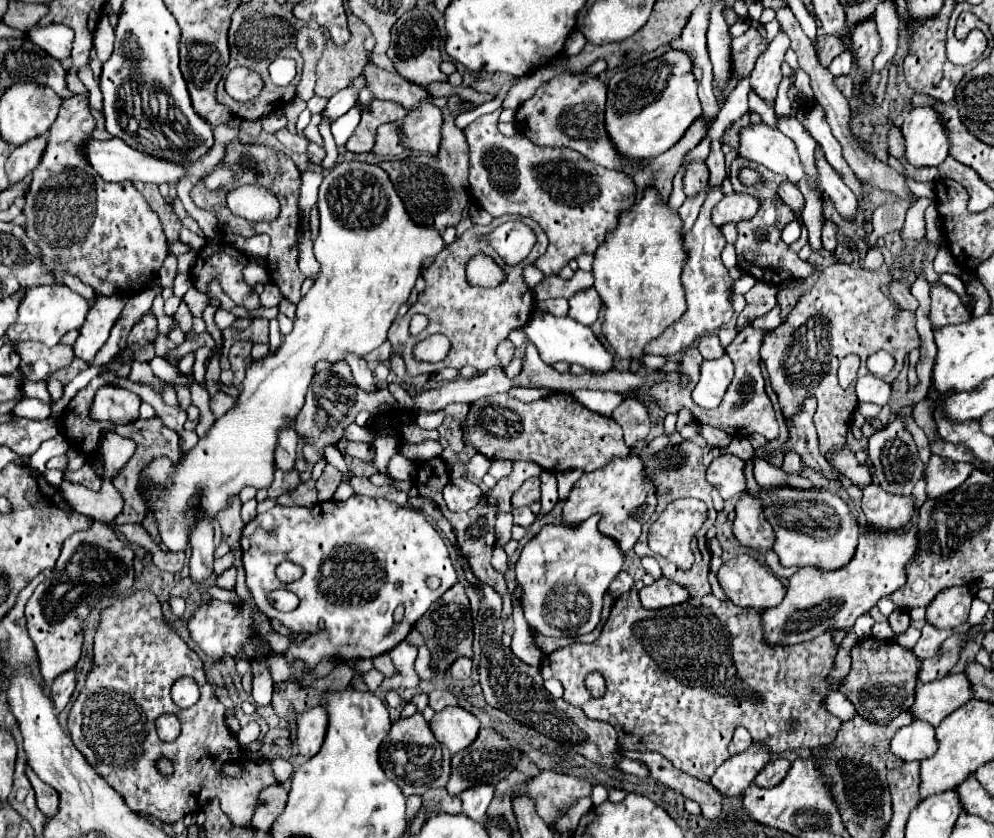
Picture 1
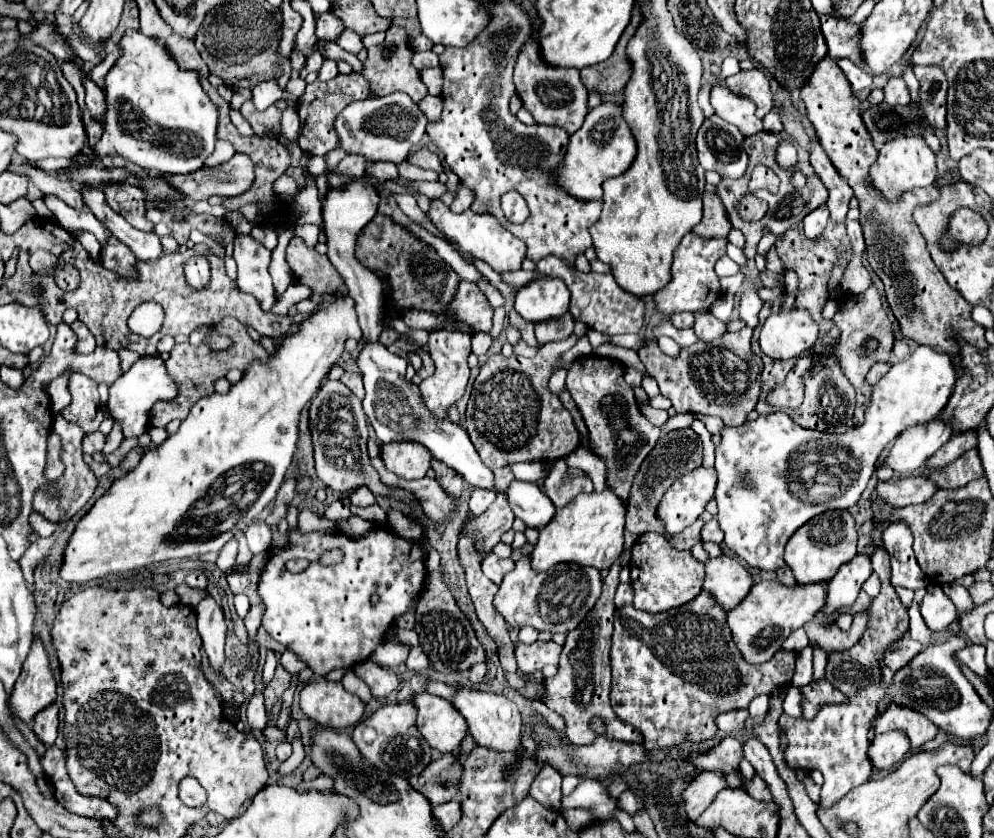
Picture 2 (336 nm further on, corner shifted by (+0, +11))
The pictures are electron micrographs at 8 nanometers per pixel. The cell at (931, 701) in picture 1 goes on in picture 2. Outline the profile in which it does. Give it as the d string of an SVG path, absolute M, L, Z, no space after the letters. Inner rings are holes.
M892 703L882 717L876 721L876 733L884 733L890 729L904 729L910 737L912 749L918 749L924 741L934 739L940 731L926 715L918 713L916 709L910 709L906 705Z

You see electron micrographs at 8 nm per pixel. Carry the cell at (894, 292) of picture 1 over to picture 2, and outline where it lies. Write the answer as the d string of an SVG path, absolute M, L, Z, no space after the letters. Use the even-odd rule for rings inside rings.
M930 345L918 347L906 361L896 363L890 371L872 387L872 399L866 409L864 423L844 435L828 435L796 425L786 413L760 415L756 421L740 427L724 427L722 443L716 447L716 501L718 501L718 523L724 531L724 543L750 567L776 571L784 565L784 545L792 533L802 527L814 515L828 509L852 507L868 485L868 479L876 467L880 451L894 439L902 429L926 423L934 419L948 403L956 383L956 365L948 353L938 353Z

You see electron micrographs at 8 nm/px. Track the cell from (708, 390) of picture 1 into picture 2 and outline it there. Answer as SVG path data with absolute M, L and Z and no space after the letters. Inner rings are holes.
M702 313L702 315L696 315L694 331L700 341L714 341L726 333L726 325L722 321L718 321L714 315Z

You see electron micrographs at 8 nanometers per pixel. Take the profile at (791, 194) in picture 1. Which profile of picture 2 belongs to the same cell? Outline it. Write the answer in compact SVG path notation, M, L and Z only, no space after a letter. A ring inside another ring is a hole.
M820 205L820 207L816 207L814 211L810 211L810 213L804 217L804 221L802 221L806 235L808 235L810 239L818 237L818 235L822 233L822 229L826 227L826 221L828 221L828 209L826 209L826 205Z

